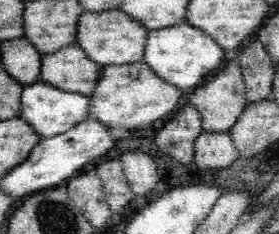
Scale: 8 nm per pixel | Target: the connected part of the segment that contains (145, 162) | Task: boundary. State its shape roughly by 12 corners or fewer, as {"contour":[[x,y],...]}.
{"contour":[[134,149],[120,161],[135,195],[155,188],[159,176],[151,156]]}

